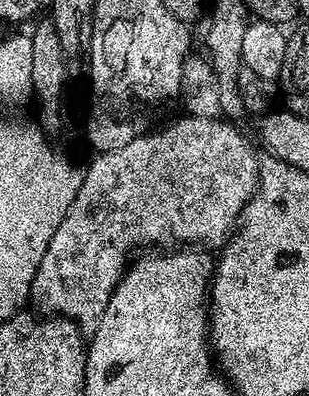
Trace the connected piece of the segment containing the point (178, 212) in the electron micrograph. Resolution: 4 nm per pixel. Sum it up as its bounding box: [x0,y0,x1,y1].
[29,115,261,337]

